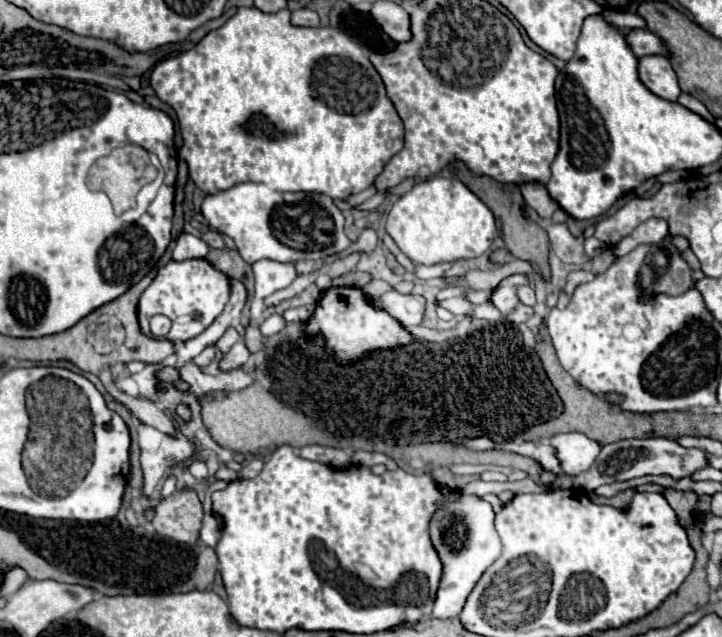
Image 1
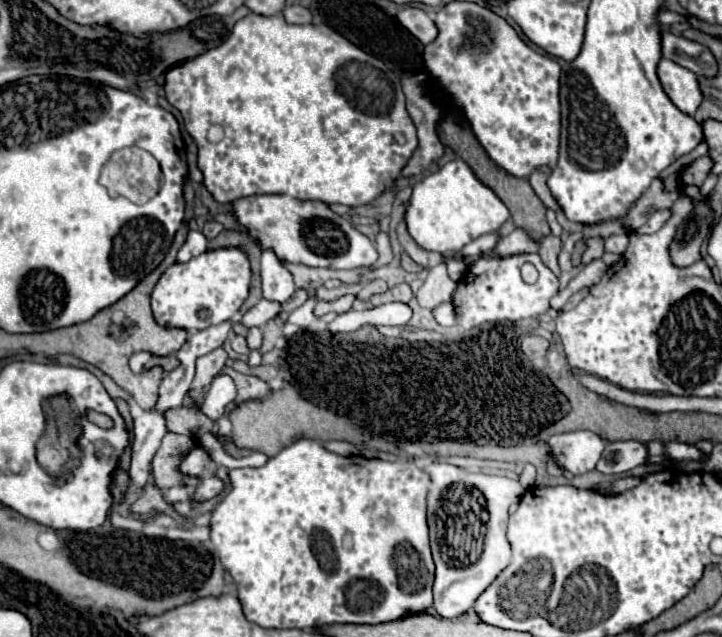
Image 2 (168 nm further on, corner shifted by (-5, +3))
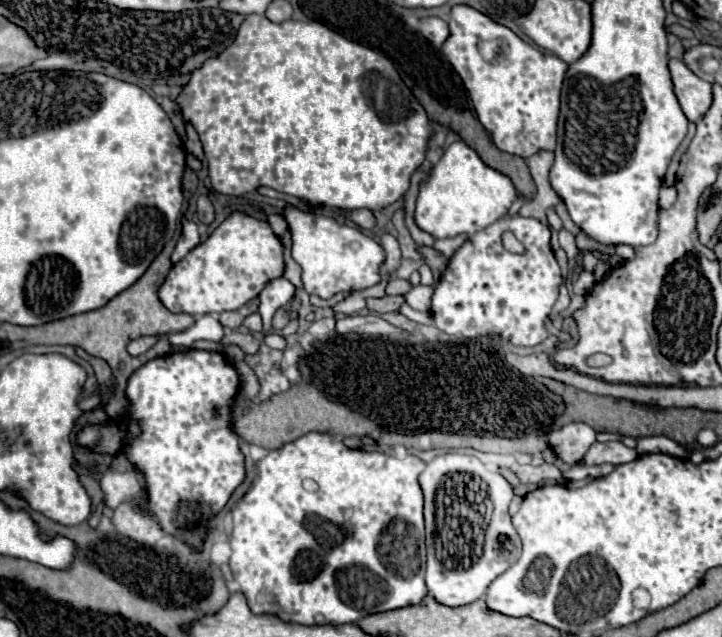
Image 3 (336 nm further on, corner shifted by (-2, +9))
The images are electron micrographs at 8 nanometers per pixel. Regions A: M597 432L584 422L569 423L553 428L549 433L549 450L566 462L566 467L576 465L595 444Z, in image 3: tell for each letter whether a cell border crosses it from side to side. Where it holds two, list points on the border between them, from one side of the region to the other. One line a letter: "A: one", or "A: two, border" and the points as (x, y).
A: one

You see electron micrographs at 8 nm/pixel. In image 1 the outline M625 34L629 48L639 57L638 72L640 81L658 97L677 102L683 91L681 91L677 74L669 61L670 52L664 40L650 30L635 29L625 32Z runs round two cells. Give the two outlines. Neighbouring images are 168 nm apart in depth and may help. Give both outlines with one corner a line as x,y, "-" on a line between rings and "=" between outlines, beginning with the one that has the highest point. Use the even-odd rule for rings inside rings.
635,29
625,32
629,48
639,58
647,55
660,55
670,58
670,52
664,40
650,30
=
660,55
639,58
638,72
640,81
662,99
677,102
683,93
669,58

